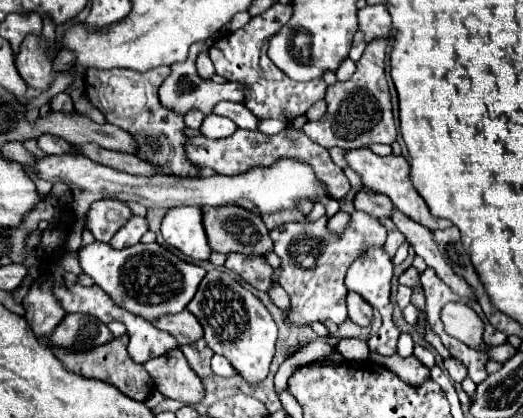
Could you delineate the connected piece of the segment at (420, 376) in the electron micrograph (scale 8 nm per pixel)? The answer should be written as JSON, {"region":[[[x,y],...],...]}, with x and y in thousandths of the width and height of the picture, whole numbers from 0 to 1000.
{"region":[[[711,847],[707,861],[738,876],[746,890],[761,895],[784,923],[799,923],[799,919],[811,919],[818,909],[818,880],[799,856],[792,856],[792,852],[765,856],[761,847],[750,847],[750,852]]]}

